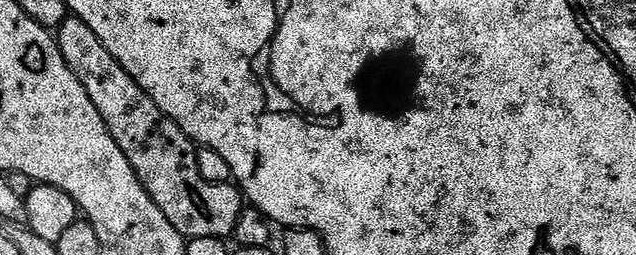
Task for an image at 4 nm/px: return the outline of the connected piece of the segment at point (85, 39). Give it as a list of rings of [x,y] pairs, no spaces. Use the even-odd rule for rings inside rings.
[[[72,16],[55,31],[57,47],[63,52],[63,60],[75,72],[79,84],[87,88],[91,104],[99,108],[103,124],[111,132],[115,144],[127,156],[131,168],[139,176],[143,188],[155,200],[155,204],[171,220],[171,224],[181,237],[228,239],[236,231],[237,221],[243,209],[243,195],[236,185],[225,183],[208,183],[197,171],[196,156],[198,147],[172,120],[165,115],[135,84],[135,80],[99,44],[99,36],[83,24],[83,20]]]

